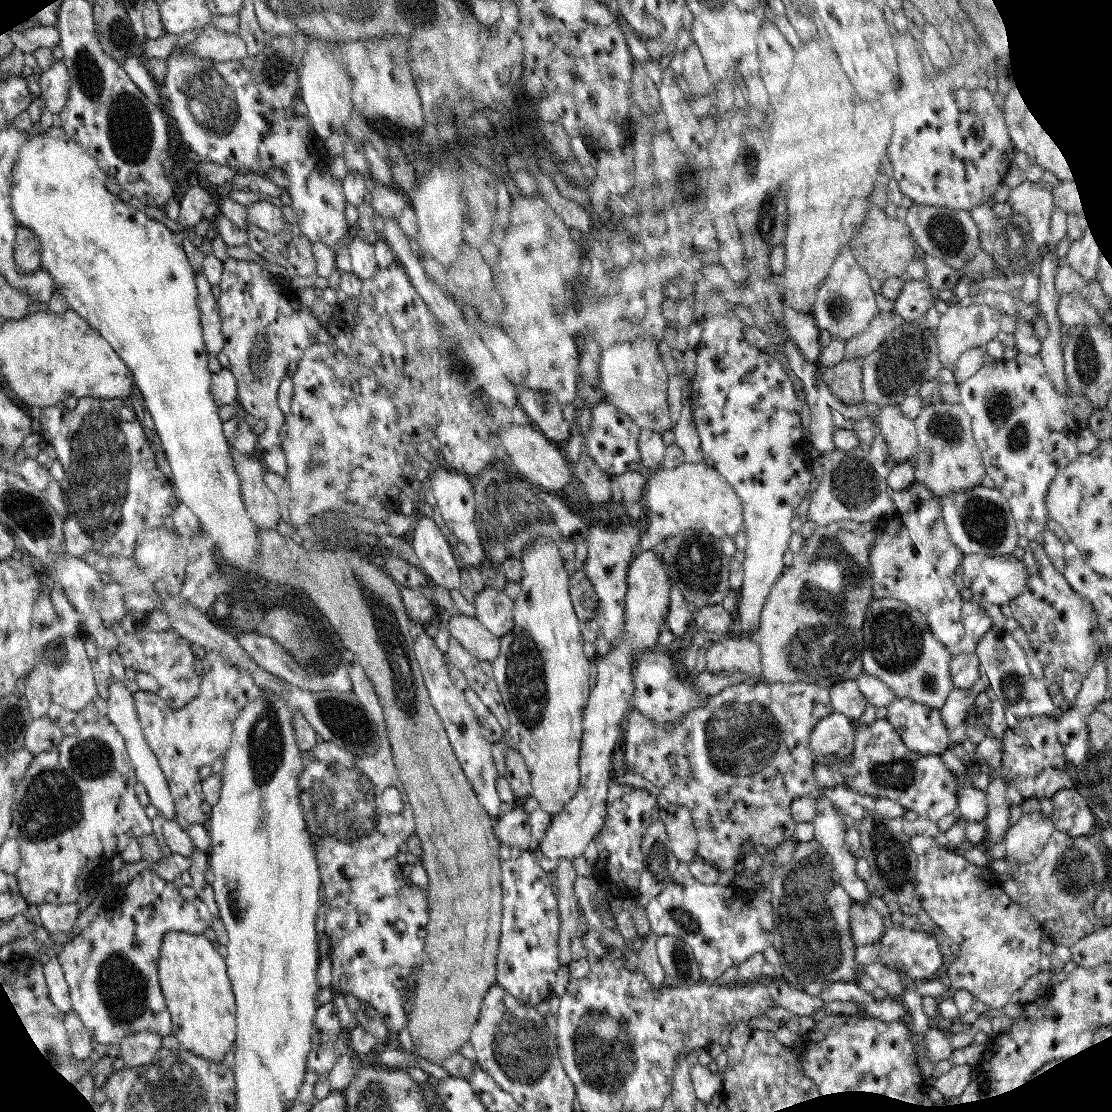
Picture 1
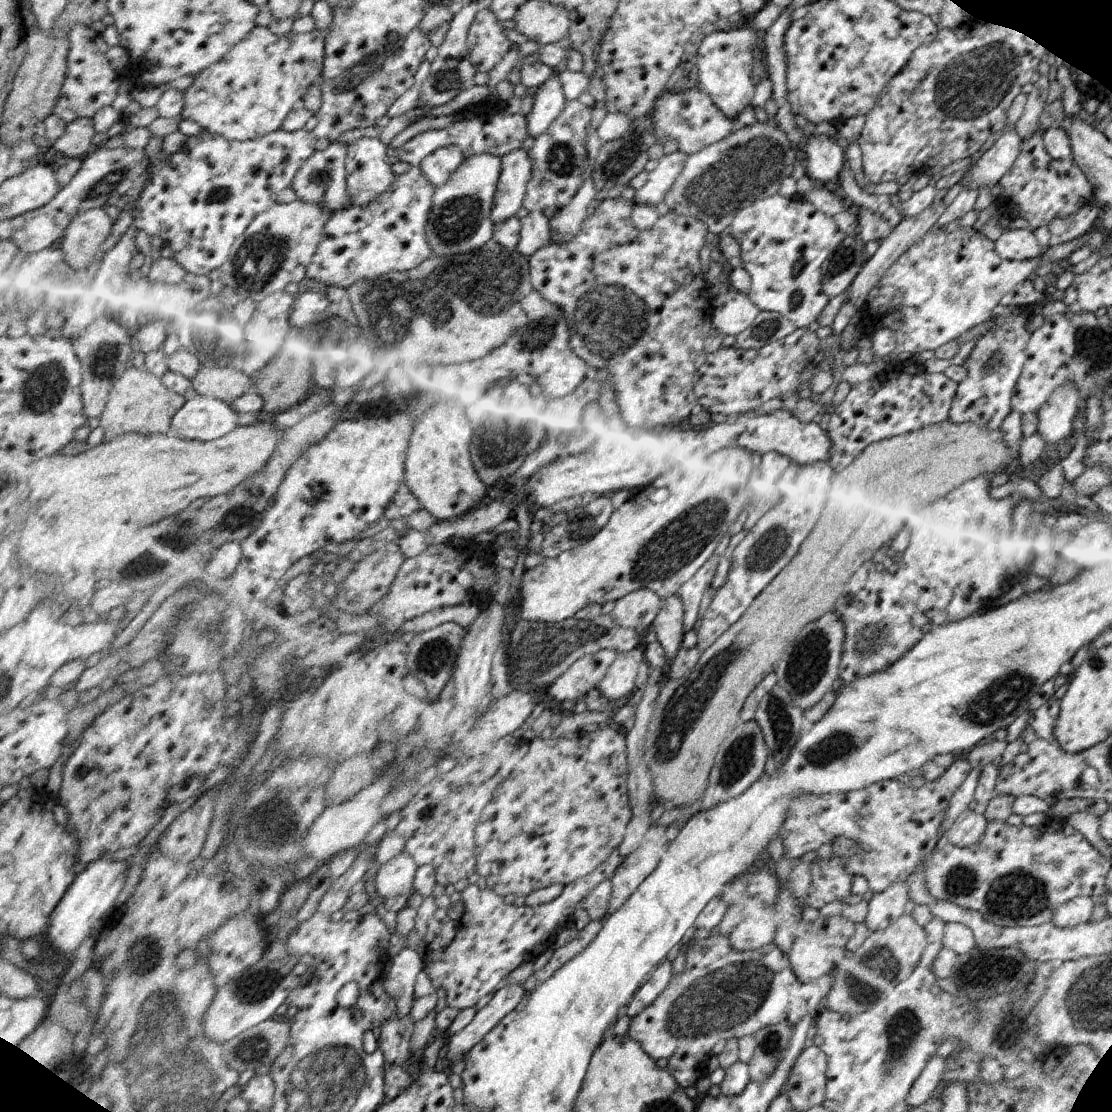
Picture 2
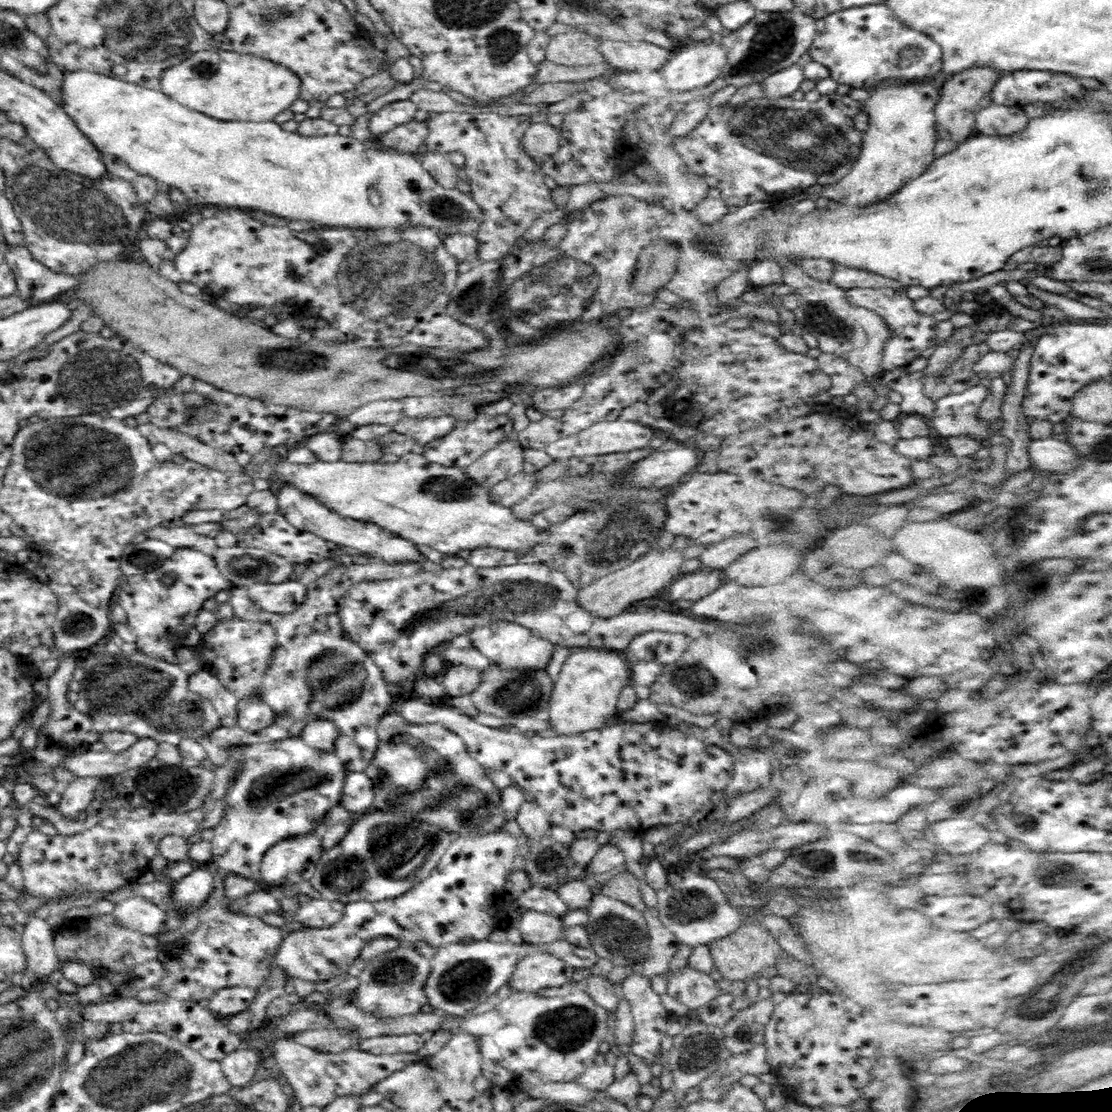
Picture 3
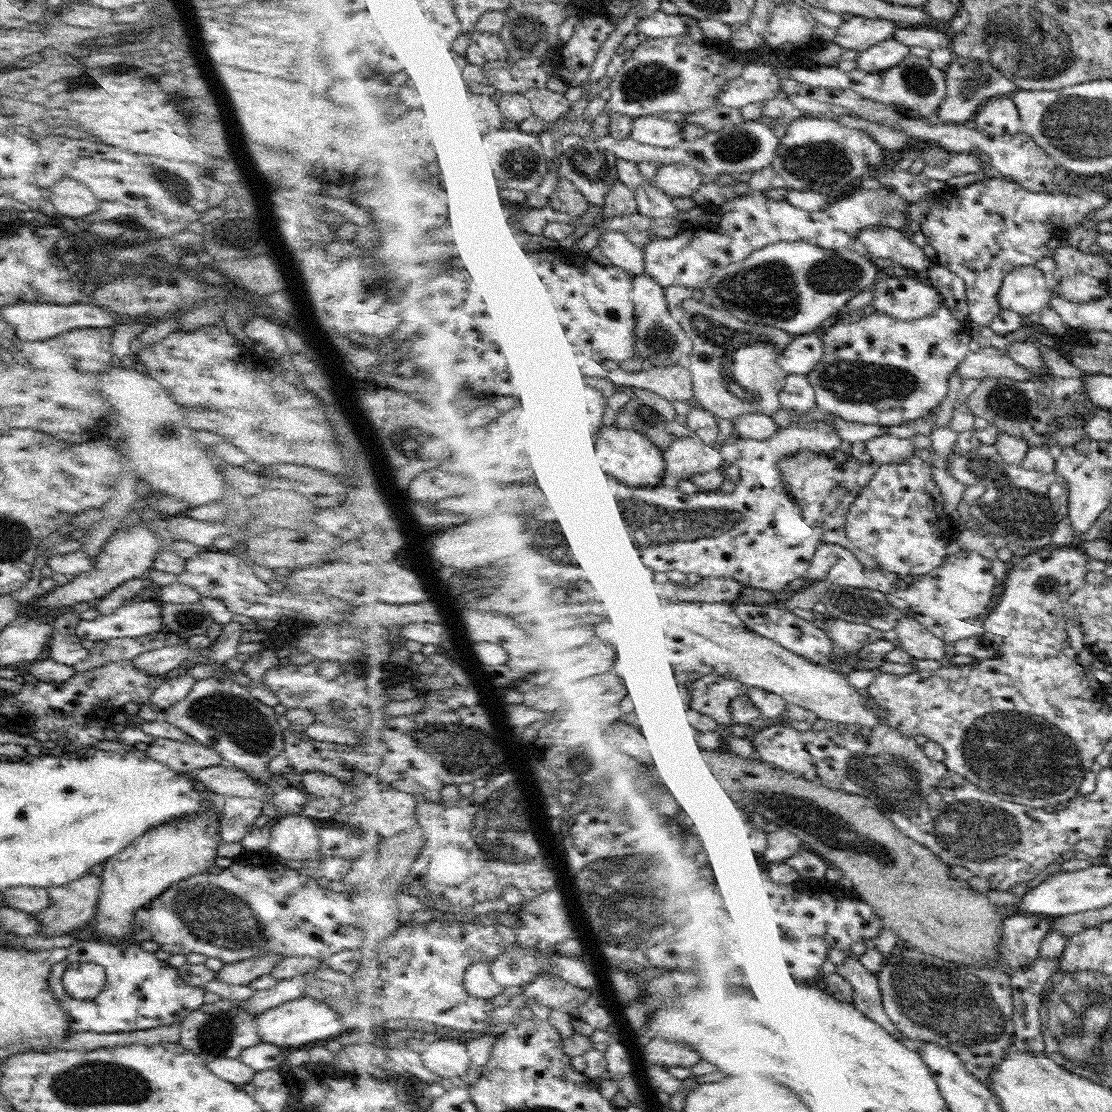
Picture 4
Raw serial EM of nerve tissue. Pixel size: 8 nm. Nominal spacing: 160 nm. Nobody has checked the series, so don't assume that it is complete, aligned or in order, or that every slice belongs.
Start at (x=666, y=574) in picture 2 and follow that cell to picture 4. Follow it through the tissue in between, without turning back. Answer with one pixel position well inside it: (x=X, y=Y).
(x=701, y=639)

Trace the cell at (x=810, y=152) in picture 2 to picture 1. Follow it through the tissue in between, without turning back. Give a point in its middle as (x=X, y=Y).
(x=800, y=1003)

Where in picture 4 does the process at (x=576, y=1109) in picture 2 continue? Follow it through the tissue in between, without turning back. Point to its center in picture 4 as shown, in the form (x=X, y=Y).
(x=170, y=853)

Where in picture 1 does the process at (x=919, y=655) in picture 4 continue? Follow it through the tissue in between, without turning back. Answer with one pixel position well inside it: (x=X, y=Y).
(x=648, y=963)

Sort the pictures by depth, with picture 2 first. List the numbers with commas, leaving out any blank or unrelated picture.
2, 1, 3, 4

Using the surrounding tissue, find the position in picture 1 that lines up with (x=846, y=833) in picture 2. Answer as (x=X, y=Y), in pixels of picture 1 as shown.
(x=188, y=681)

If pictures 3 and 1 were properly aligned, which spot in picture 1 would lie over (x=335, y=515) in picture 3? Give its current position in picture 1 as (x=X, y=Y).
(x=587, y=790)

